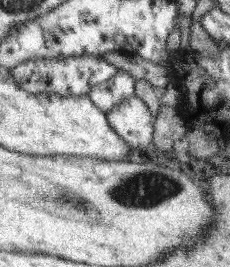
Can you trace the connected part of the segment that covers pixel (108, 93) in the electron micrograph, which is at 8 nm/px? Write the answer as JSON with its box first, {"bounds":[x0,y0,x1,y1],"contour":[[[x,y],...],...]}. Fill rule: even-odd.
{"bounds":[88,69,136,115],"contour":[[[118,69],[116,77],[95,85],[88,96],[108,115],[114,107],[134,95],[134,85],[136,83],[132,75],[123,69]]]}

